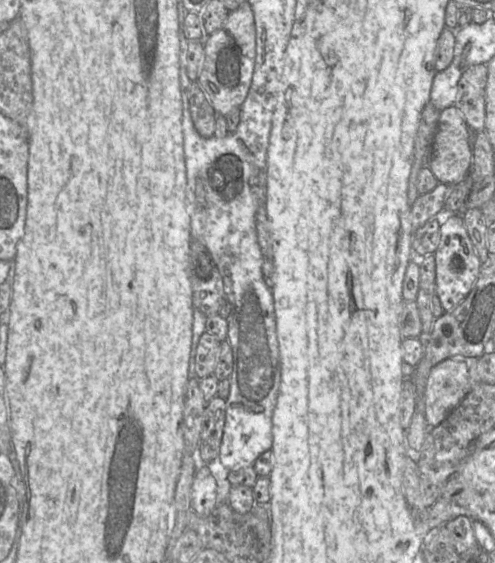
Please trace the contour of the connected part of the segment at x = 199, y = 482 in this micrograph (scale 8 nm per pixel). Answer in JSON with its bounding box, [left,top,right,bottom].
[191,465,217,515]

